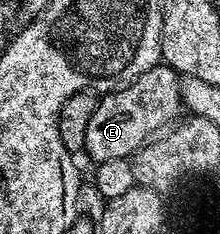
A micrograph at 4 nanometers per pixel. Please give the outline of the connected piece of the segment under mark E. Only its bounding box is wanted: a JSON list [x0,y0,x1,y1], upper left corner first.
[85,63,183,163]

